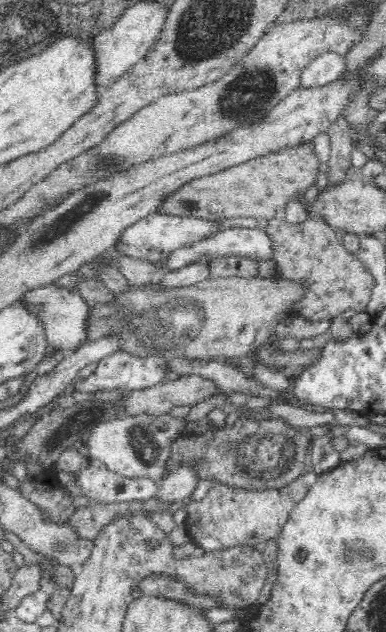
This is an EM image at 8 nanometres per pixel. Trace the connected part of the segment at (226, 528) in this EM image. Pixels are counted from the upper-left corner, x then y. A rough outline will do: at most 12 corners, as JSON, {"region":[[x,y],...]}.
{"region":[[318,474],[283,490],[212,486],[185,504],[200,550],[276,540]]}

